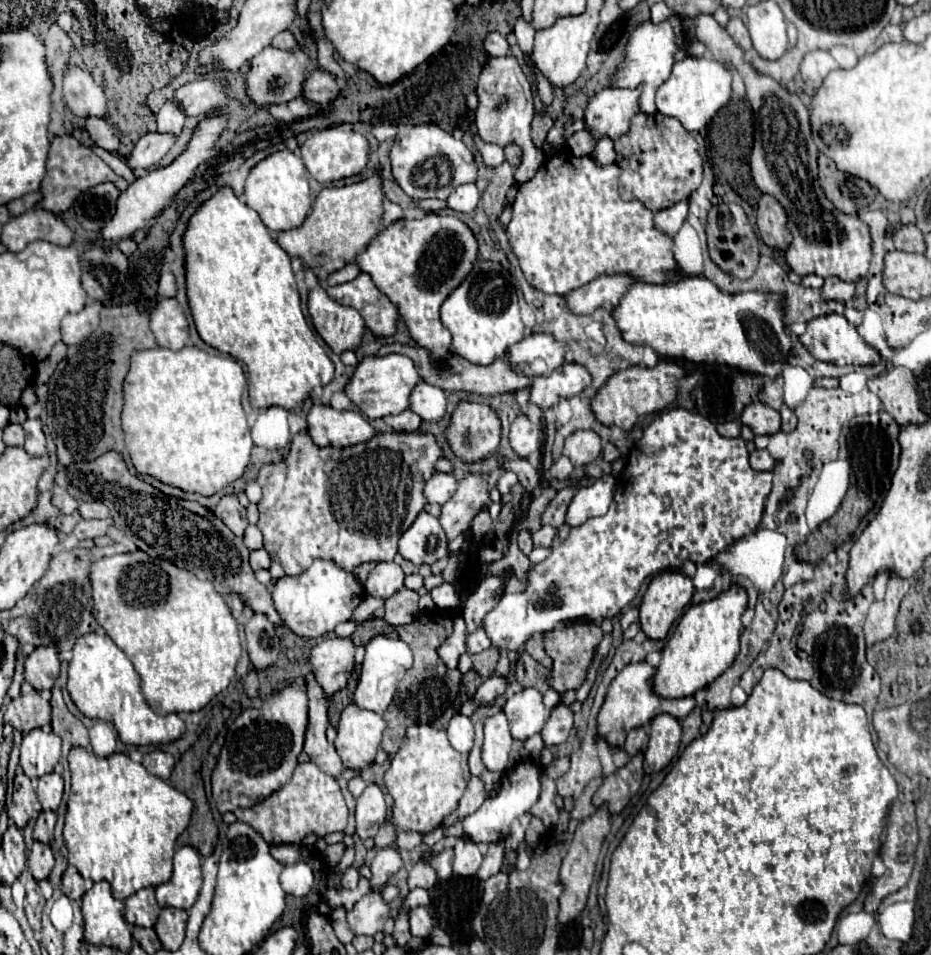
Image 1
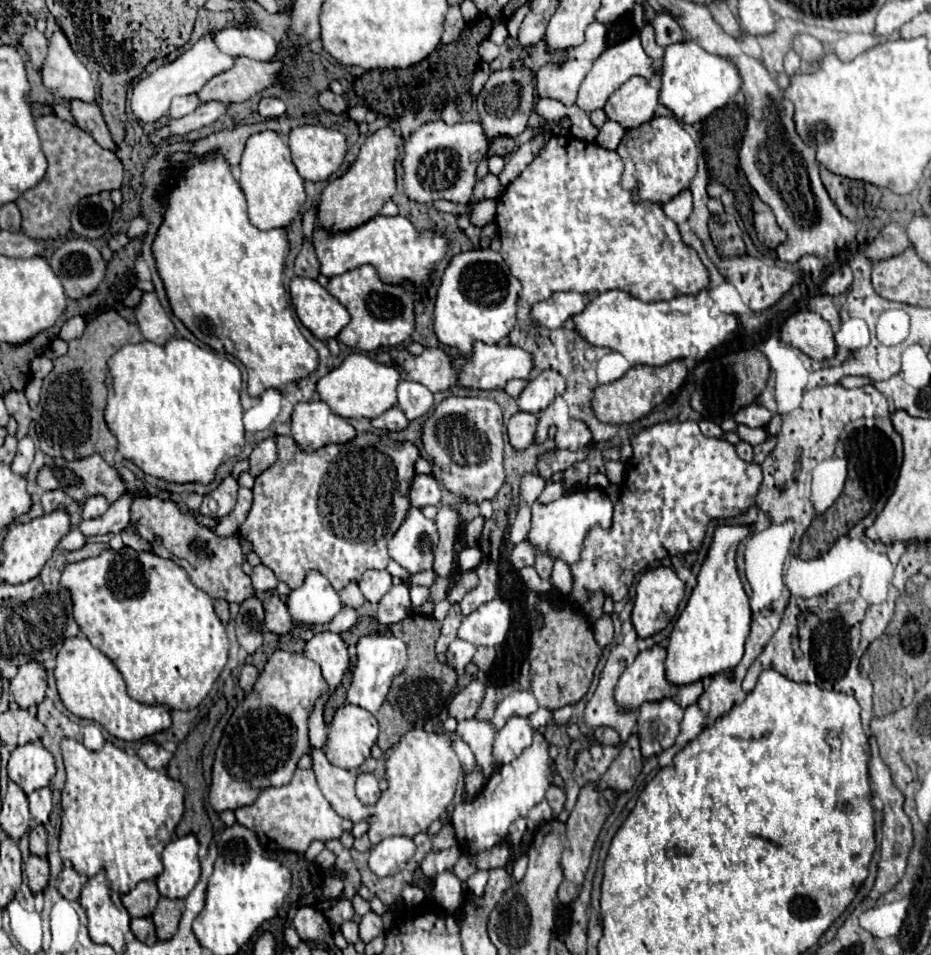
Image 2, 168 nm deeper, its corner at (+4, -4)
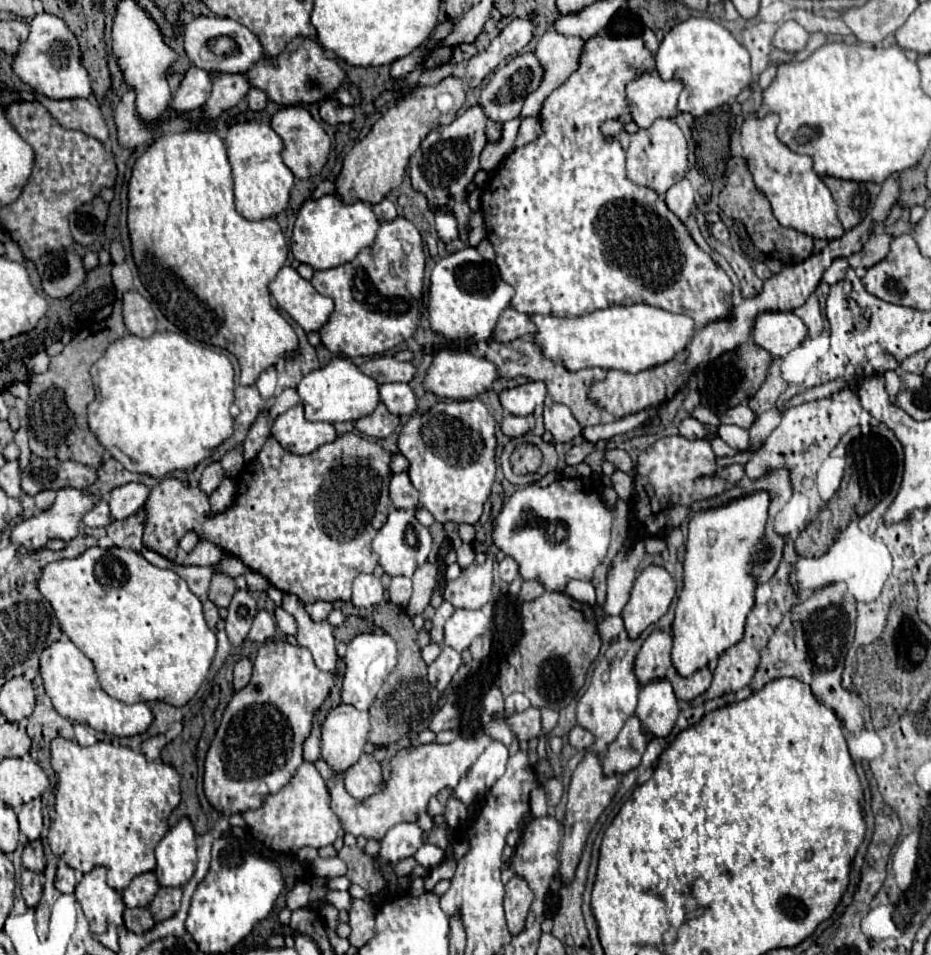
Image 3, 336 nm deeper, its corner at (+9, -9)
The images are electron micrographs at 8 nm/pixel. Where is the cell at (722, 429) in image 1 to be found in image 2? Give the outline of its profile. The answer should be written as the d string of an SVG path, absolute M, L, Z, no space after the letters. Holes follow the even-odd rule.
M700 421L700 429L702 429L702 433L708 435L708 437L718 437L718 439L724 437L724 431L720 429L720 425L716 425L716 423L712 423L712 421Z

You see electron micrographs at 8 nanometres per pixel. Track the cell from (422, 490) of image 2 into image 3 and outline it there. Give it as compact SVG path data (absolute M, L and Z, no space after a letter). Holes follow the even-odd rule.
M393 474L391 484L389 484L389 496L395 508L403 508L403 510L411 510L417 506L419 500L419 492L411 486L409 476L403 474Z

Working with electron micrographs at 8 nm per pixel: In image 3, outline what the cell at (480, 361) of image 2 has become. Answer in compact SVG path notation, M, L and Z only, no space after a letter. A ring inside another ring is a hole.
M441 350L435 354L433 364L427 368L427 374L423 378L425 392L433 392L439 398L451 398L451 400L471 400L485 392L495 380L497 380L497 368L495 364L487 362L485 358L475 356L473 352L457 352L457 350Z

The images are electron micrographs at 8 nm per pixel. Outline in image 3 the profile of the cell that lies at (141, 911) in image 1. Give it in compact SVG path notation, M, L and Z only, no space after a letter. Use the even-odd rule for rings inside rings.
M145 872L135 876L131 884L121 892L121 896L129 908L137 908L137 906L149 906L157 890L159 890L159 882L155 872Z

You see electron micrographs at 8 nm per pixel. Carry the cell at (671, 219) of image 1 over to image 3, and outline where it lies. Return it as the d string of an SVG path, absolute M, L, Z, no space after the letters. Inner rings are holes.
M687 178L675 182L667 194L665 194L665 202L669 206L671 212L675 212L681 220L687 220L687 216L693 212L695 208L695 190L691 186L691 182Z

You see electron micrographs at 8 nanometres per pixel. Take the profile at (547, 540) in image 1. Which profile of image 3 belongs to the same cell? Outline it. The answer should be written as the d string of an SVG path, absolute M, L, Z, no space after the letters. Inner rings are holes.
M505 556L505 558L499 562L499 578L509 584L509 582L513 582L517 576L519 576L519 572L517 572L515 560L509 558L509 556Z

